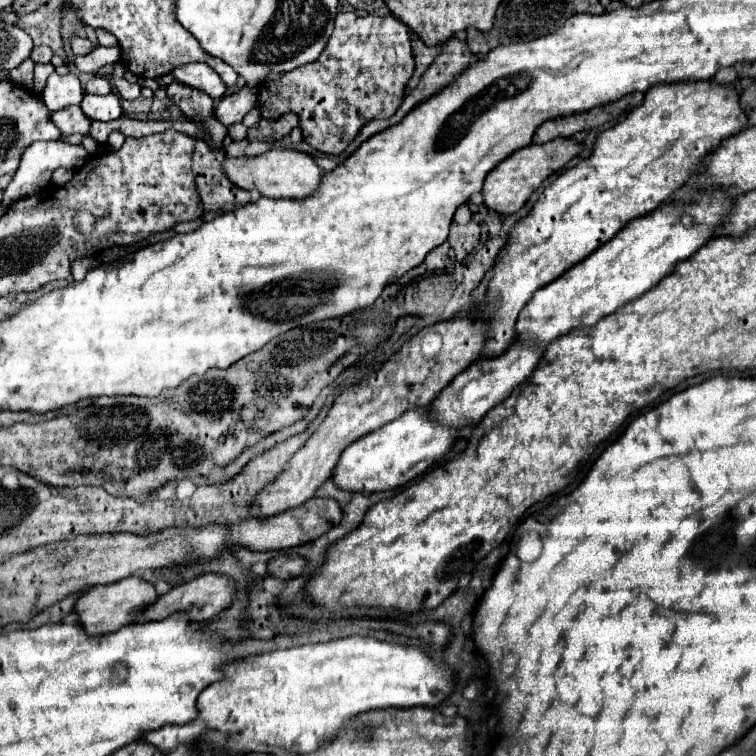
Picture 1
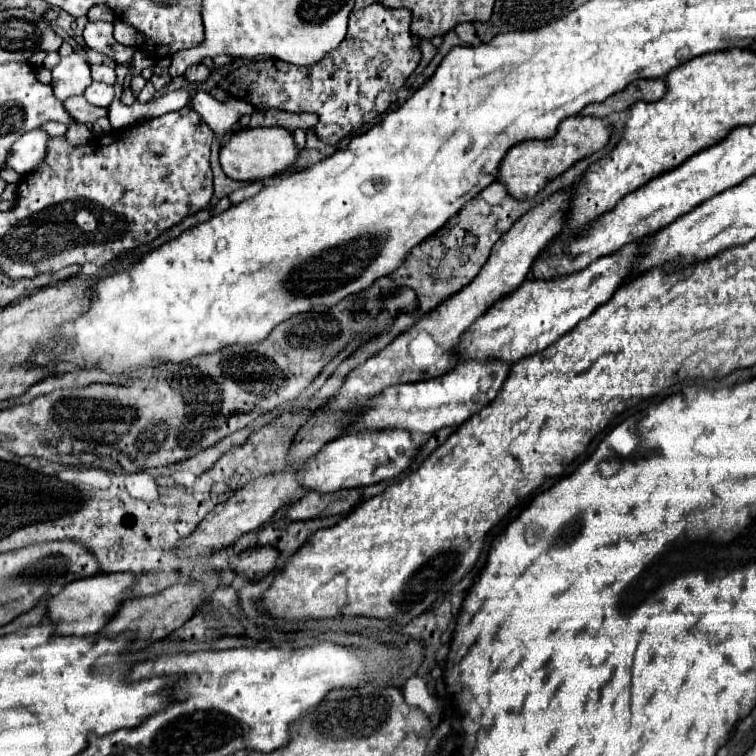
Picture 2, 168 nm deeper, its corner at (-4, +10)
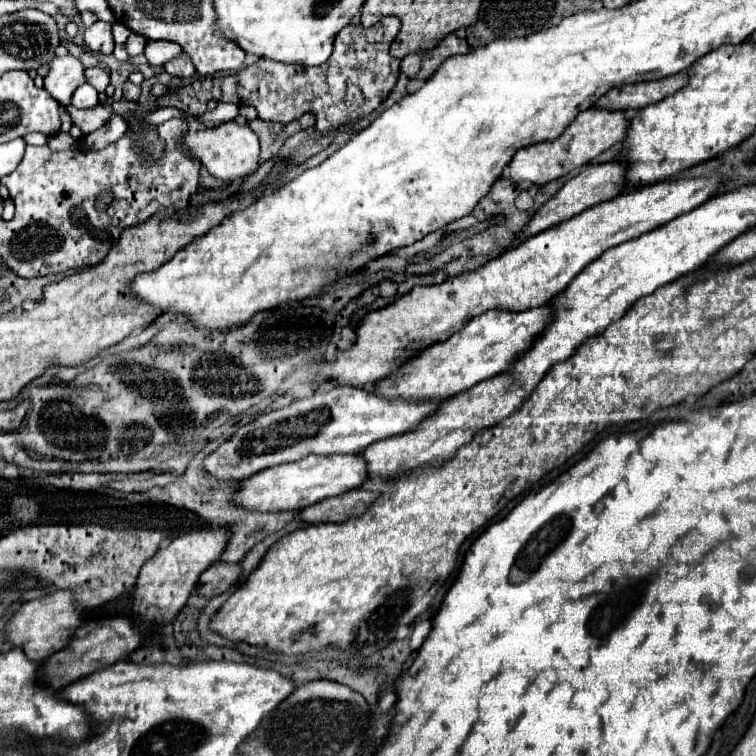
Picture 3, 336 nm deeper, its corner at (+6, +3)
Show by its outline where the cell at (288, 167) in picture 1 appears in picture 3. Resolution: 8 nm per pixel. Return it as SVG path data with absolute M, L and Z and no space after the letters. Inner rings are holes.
M186 115L186 121L188 121L188 131L182 137L184 153L188 157L196 157L196 161L200 161L214 177L218 177L222 181L232 181L232 179L244 177L258 169L258 155L260 155L258 137L248 125L238 125L236 121L226 121L216 127L206 127L194 115Z

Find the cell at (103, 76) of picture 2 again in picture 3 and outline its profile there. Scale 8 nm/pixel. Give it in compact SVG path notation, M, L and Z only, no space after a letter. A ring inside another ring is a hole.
M102 67L86 69L86 79L88 79L88 83L90 83L96 91L100 91L100 93L104 93L104 89L106 89L108 83L110 83L108 73L106 73L106 69L102 69Z

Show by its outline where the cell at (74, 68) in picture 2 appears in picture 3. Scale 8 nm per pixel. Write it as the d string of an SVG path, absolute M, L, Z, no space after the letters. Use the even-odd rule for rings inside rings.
M66 55L66 57L54 57L50 63L50 71L44 77L44 89L60 103L60 105L70 105L72 93L86 83L84 77L84 65L80 59Z

